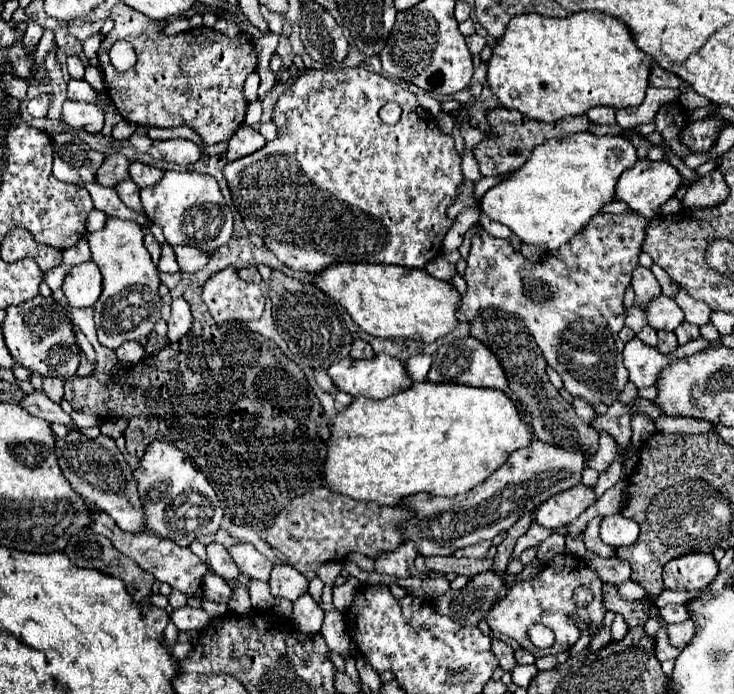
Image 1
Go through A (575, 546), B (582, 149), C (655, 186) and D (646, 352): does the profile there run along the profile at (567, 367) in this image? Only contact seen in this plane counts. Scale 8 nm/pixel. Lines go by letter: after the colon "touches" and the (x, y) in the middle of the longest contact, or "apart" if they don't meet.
A: apart
B: touches (574, 236)
C: touches (640, 214)
D: touches (624, 363)

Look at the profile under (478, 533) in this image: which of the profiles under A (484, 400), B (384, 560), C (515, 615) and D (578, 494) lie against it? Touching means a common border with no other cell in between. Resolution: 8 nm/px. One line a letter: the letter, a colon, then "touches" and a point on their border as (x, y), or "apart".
A: touches (471, 487)
B: touches (414, 545)
C: apart
D: touches (557, 493)

